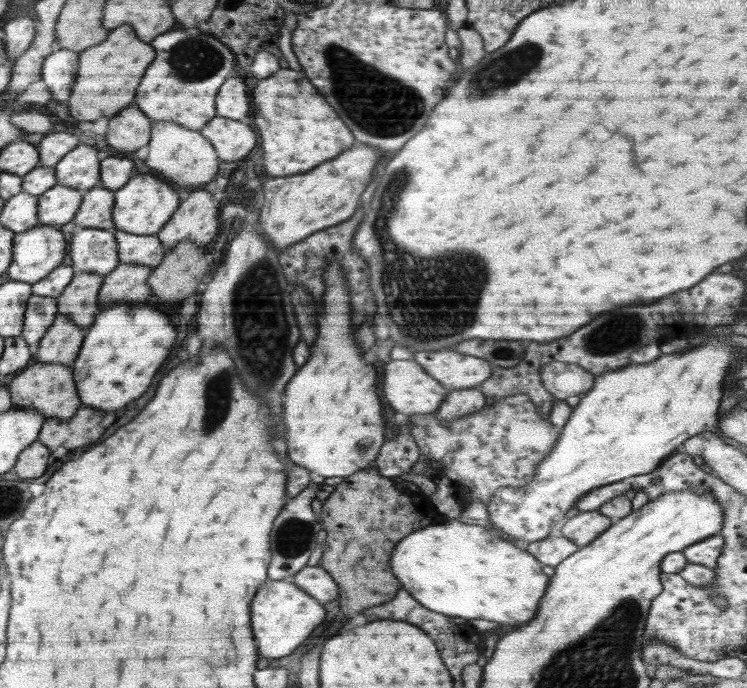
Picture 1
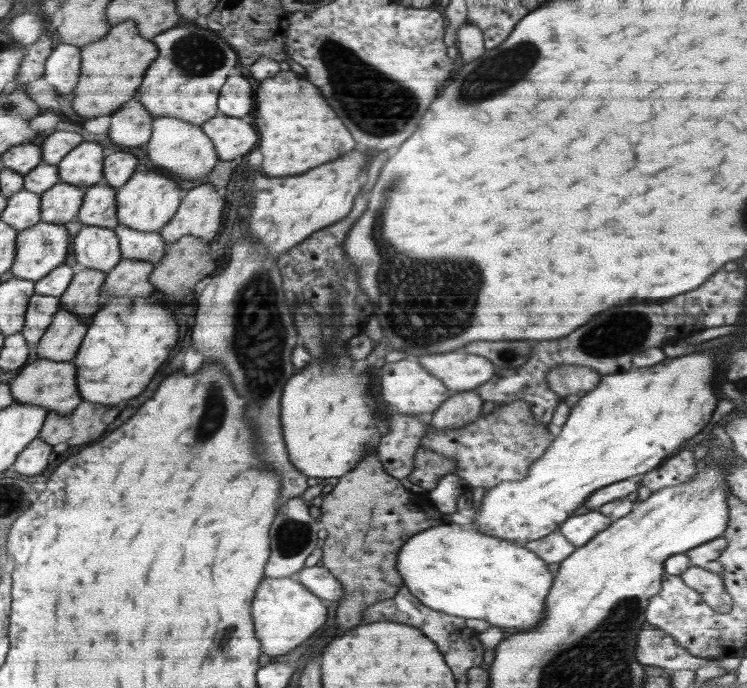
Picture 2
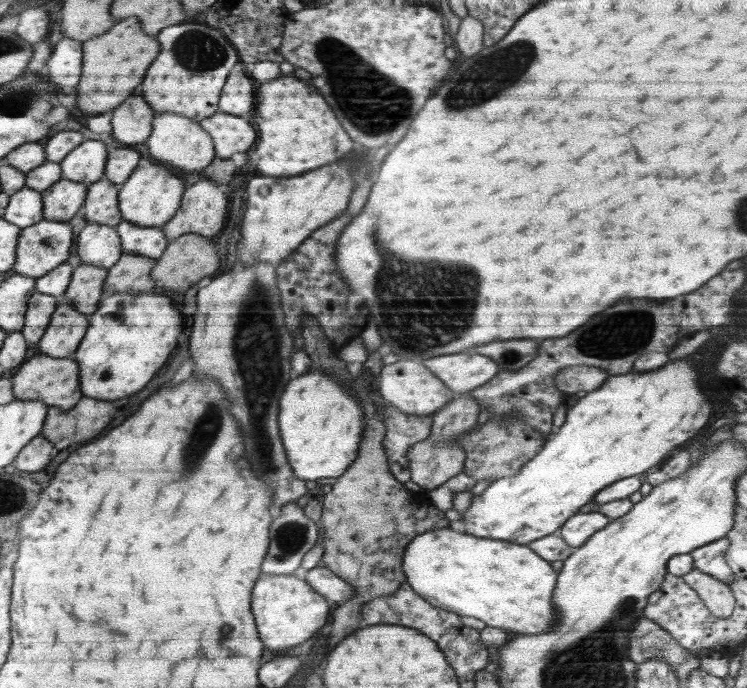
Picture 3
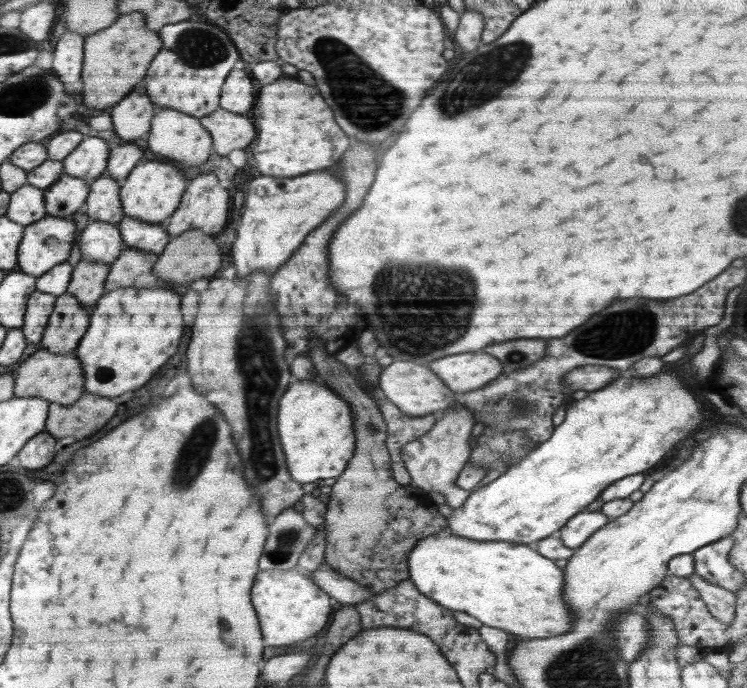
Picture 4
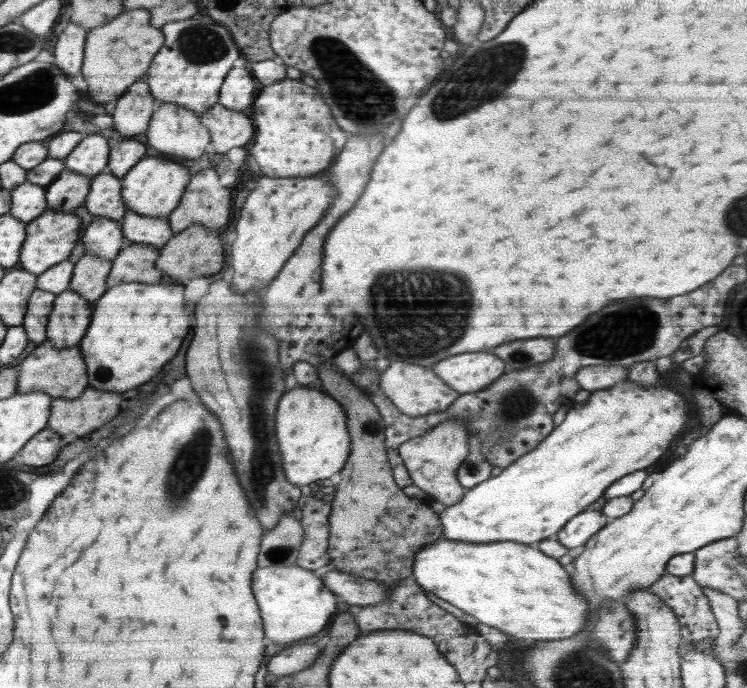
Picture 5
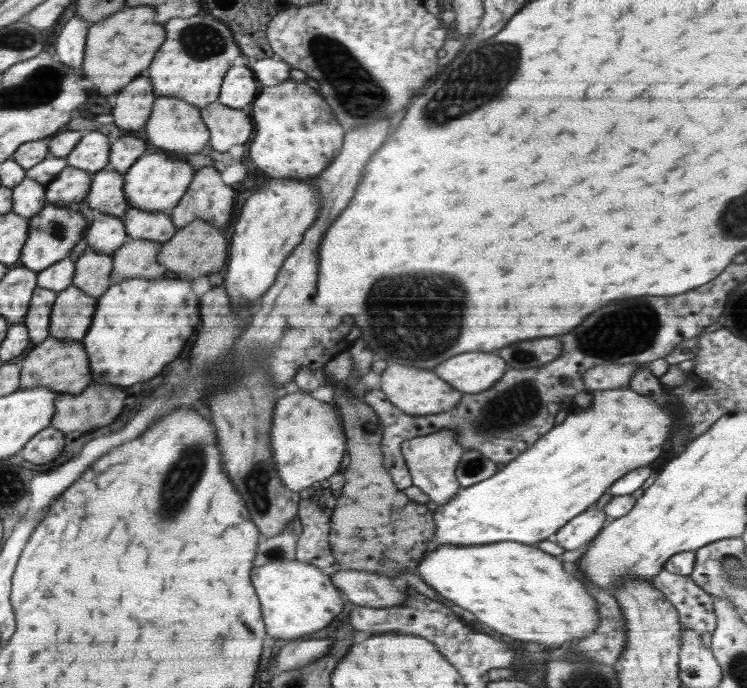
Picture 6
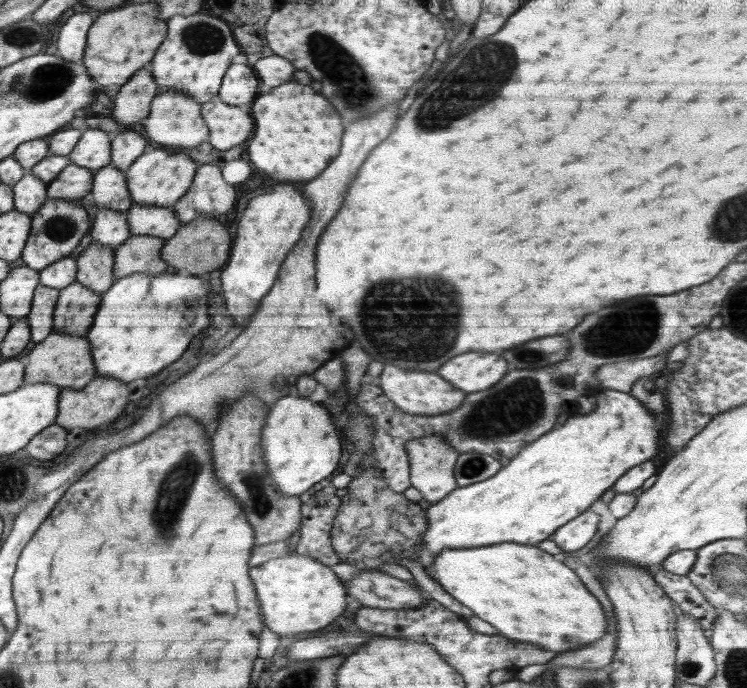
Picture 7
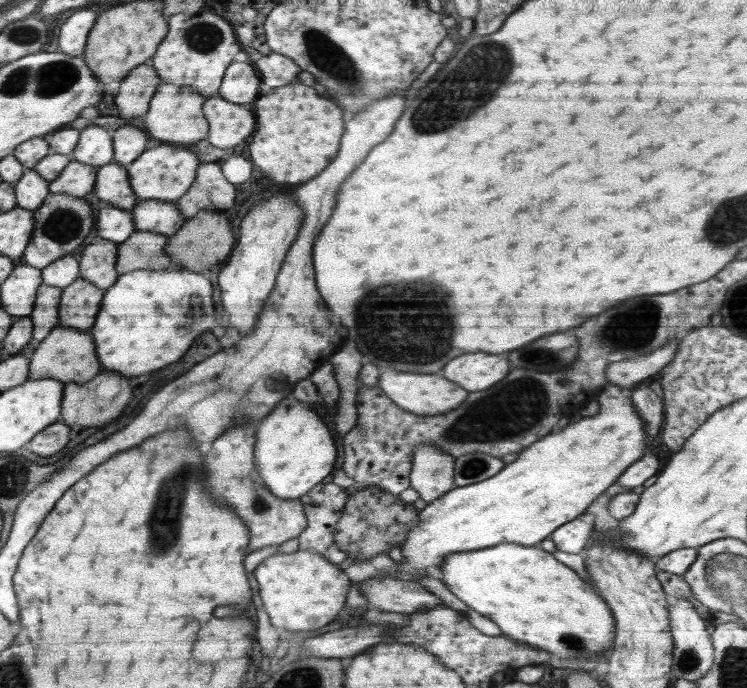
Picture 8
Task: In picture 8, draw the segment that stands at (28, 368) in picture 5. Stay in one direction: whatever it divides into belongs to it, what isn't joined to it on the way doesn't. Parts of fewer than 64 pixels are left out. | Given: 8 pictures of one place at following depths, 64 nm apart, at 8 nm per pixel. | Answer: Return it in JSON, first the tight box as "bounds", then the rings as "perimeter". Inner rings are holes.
{"bounds":[28,327,101,385],"perimeter":[[[54,327],[44,340],[38,343],[29,355],[28,381],[54,379],[60,383],[76,383],[82,385],[94,379],[101,371],[101,364],[94,348],[95,342],[91,331],[75,328]]]}

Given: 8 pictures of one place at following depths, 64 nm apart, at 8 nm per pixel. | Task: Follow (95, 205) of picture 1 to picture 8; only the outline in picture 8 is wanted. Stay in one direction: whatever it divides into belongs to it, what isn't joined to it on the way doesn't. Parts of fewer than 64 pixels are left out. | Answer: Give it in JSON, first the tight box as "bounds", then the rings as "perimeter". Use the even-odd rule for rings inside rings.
{"bounds":[93,162,138,210],"perimeter":[[[112,162],[99,167],[93,191],[103,204],[122,210],[131,210],[138,203],[126,165]]]}

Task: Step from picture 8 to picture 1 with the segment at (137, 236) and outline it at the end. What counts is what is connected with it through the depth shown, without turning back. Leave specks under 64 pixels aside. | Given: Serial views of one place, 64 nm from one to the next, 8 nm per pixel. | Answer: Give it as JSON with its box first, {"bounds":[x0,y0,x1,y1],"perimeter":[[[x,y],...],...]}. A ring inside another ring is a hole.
{"bounds":[97,263,153,314],"perimeter":[[[120,263],[110,274],[105,275],[98,293],[97,314],[126,300],[128,304],[142,305],[153,298],[151,288],[147,285],[152,269],[143,264]]]}

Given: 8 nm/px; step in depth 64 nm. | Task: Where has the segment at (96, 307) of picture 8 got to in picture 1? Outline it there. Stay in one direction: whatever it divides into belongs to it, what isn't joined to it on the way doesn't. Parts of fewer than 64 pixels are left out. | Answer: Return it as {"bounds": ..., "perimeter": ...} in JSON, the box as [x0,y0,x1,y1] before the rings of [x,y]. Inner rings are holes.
{"bounds":[32,313,86,366],"perimeter":[[[57,313],[52,326],[40,339],[32,361],[73,366],[86,333],[86,327],[76,326],[67,316]]]}

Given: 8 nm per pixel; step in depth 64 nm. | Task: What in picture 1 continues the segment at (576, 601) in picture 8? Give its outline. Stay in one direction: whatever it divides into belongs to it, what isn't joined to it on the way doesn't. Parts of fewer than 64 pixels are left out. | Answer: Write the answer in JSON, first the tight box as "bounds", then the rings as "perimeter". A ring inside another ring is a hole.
{"bounds":[389,519,550,627],"perimeter":[[[458,519],[444,520],[408,533],[394,547],[389,563],[401,588],[428,610],[462,619],[482,618],[514,627],[525,625],[535,617],[550,578],[542,571],[541,562],[524,547],[519,548],[519,544],[510,540],[506,542],[490,529],[484,528],[482,523],[470,525]]]}

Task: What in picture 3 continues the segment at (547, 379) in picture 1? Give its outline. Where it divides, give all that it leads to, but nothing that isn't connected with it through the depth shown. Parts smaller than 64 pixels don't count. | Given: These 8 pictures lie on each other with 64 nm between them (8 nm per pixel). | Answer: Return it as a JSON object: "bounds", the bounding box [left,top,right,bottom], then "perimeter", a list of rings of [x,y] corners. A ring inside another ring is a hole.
{"bounds":[554,365,608,395],"perimeter":[[[578,365],[577,367],[563,368],[554,376],[554,387],[560,393],[570,395],[580,391],[587,393],[600,388],[608,380],[608,373],[600,368]]]}

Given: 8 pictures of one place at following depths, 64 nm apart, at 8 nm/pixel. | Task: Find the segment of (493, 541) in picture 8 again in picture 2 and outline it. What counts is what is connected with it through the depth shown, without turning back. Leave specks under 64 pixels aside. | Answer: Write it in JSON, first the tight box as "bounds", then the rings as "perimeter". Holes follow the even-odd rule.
{"bounds":[473,351,725,544],"perimeter":[[[713,351],[694,352],[675,358],[666,357],[654,366],[602,375],[598,386],[571,408],[560,434],[546,452],[530,465],[526,478],[514,482],[504,481],[486,491],[473,522],[474,528],[518,544],[535,541],[558,530],[566,519],[571,518],[585,504],[592,492],[659,467],[682,443],[696,437],[702,429],[709,428],[719,415],[717,405],[720,404],[711,386],[716,371],[725,365],[724,357],[722,363],[718,358],[720,356]]]}

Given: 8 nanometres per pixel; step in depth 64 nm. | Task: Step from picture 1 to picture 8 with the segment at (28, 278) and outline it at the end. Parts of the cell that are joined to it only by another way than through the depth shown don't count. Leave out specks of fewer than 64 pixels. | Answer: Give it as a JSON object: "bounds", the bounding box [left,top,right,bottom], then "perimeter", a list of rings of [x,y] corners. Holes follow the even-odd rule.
{"bounds":[23,194,96,269],"perimeter":[[[49,194],[33,213],[32,236],[23,252],[24,262],[32,267],[42,269],[60,257],[71,254],[82,242],[92,237],[96,218],[92,217],[92,207],[83,197]]]}

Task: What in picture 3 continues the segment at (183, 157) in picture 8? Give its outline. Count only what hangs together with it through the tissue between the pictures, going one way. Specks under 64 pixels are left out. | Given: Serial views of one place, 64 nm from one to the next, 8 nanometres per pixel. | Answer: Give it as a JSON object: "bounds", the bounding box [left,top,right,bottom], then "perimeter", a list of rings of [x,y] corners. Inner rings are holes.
{"bounds":[118,164,186,227],"perimeter":[[[139,164],[119,187],[118,206],[121,218],[138,226],[162,227],[176,214],[186,190],[184,182],[162,164]]]}

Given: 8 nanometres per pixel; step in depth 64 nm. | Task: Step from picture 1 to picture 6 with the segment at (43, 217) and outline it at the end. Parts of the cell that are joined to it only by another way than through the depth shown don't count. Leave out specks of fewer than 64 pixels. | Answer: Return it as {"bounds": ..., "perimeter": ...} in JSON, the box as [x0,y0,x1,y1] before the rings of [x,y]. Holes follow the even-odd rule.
{"bounds":[45,166,93,208],"perimeter":[[[67,166],[46,187],[45,199],[49,204],[62,208],[76,207],[87,197],[93,175],[86,170]]]}

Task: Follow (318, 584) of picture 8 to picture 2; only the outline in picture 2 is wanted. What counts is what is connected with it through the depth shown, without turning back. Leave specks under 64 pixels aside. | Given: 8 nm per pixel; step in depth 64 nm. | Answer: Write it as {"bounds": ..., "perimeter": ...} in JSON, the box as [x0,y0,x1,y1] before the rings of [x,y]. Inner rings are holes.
{"bounds":[251,577,327,656],"perimeter":[[[264,577],[256,589],[251,604],[252,618],[258,640],[261,641],[262,654],[280,656],[302,644],[306,638],[326,622],[327,603],[310,592],[304,584],[290,577]]]}

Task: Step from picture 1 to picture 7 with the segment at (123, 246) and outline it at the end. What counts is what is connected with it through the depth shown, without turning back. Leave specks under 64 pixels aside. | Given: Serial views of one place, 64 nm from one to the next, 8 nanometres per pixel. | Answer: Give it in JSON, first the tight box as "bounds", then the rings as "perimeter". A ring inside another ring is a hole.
{"bounds":[128,204,181,240],"perimeter":[[[133,204],[128,213],[128,226],[132,235],[147,234],[168,240],[181,226],[175,212],[165,206]]]}

